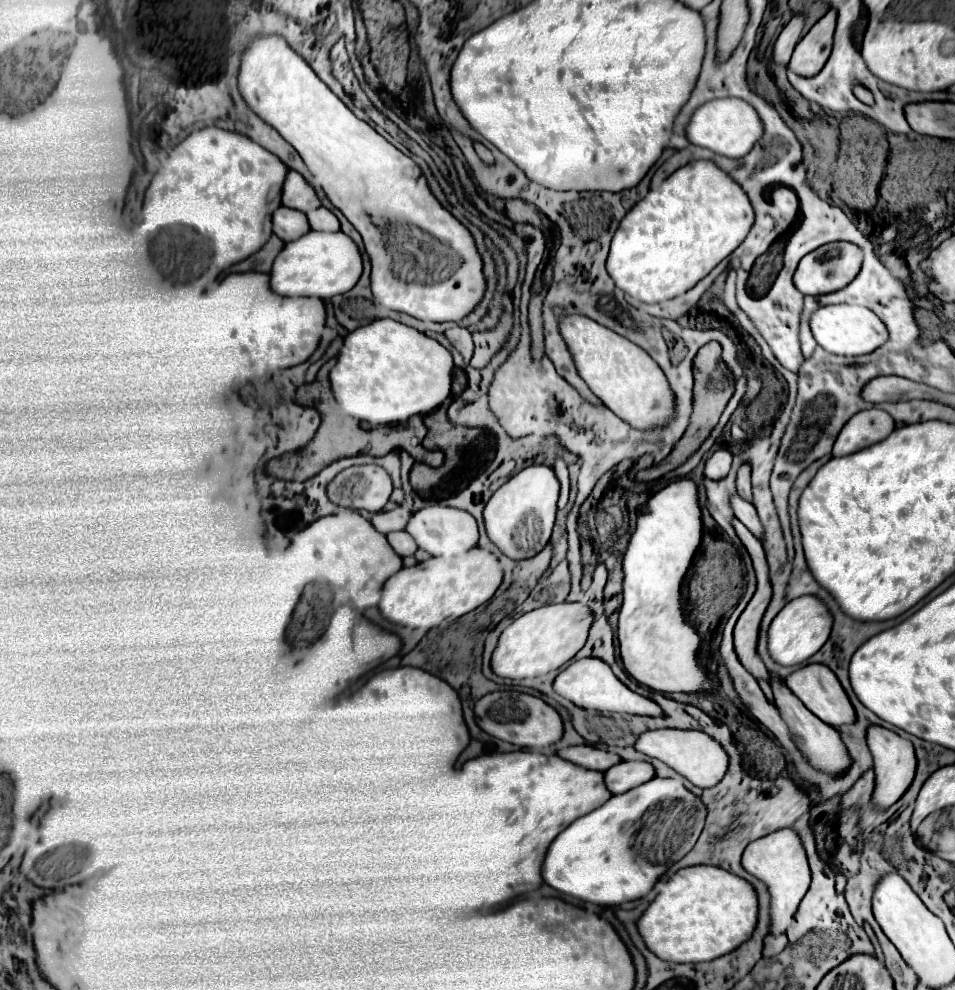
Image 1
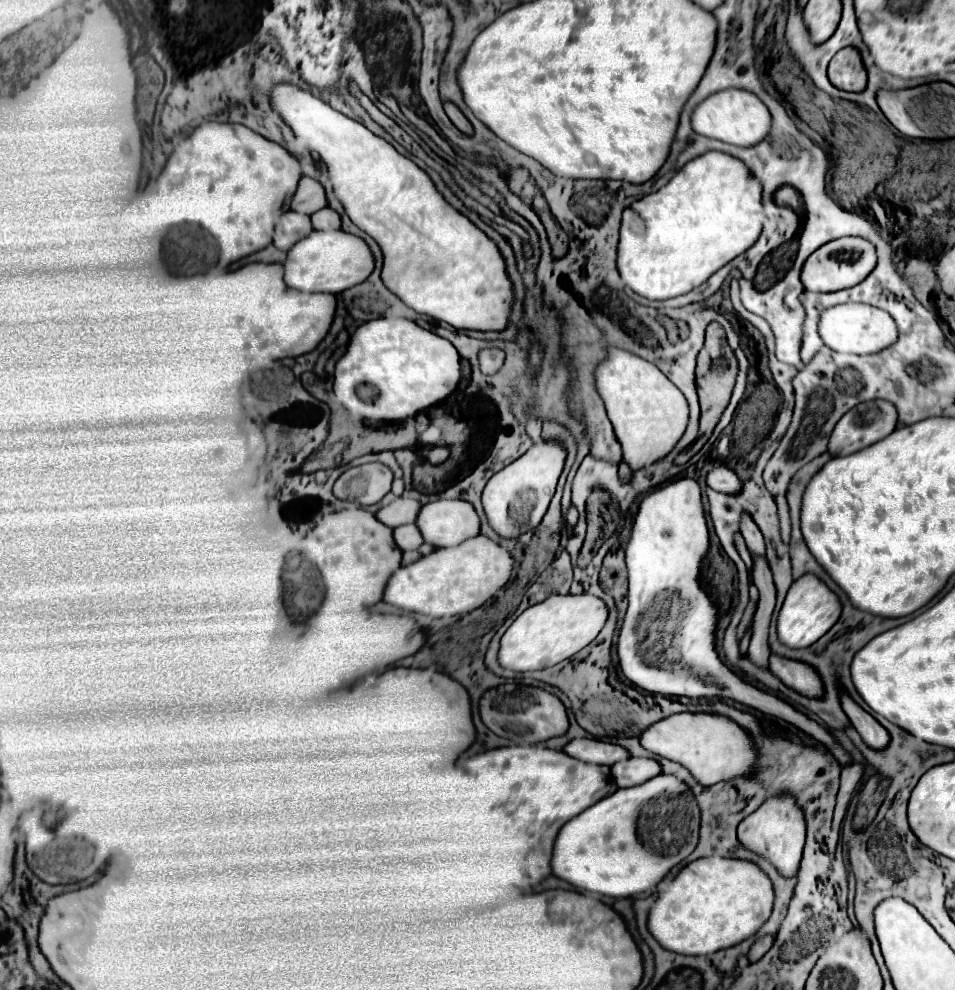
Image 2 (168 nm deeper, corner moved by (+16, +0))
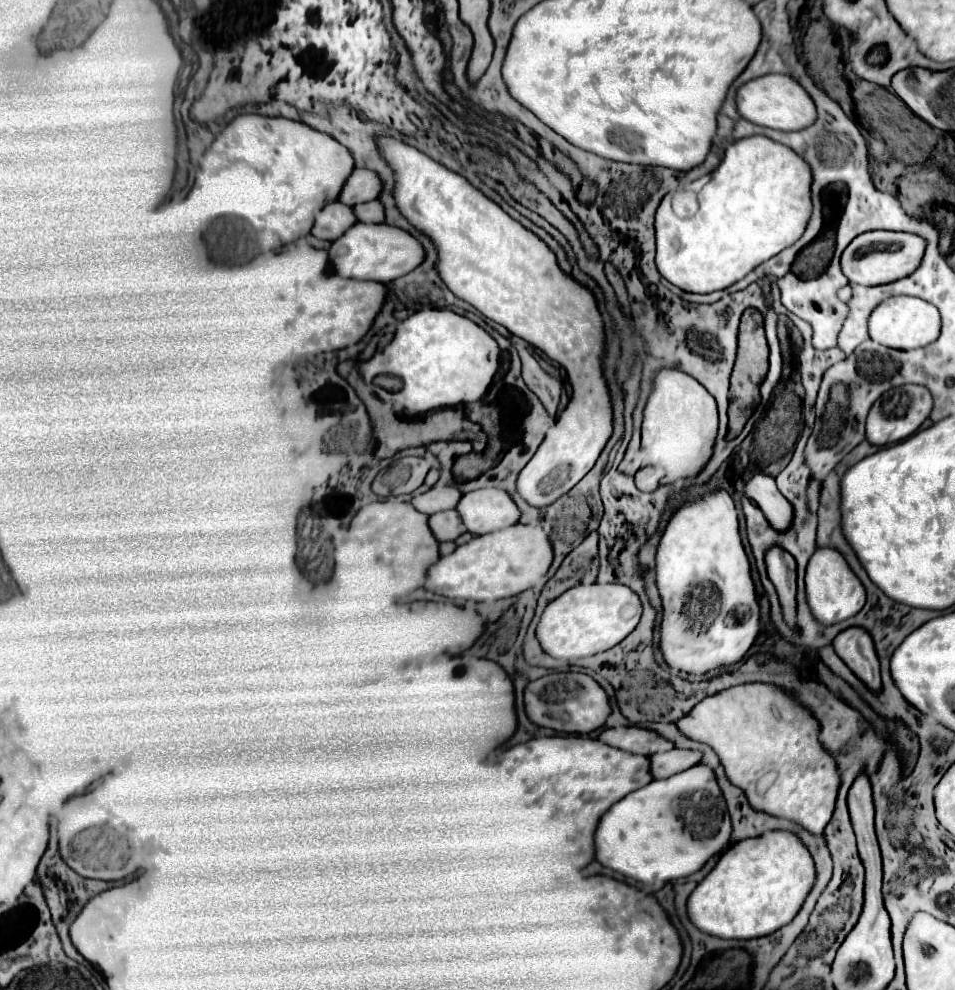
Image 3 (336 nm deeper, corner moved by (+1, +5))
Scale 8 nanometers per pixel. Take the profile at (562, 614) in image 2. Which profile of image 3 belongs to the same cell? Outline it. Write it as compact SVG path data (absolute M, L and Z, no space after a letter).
M621 583L579 585L565 591L547 605L537 625L537 639L545 653L555 659L573 661L603 653L621 643L639 623L643 613L639 595Z

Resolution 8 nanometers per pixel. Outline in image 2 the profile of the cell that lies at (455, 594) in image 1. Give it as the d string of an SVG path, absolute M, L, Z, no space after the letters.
M476 536L456 548L434 550L410 566L400 566L388 580L384 602L396 608L416 612L430 618L460 616L490 600L510 578L510 552L500 548L494 540Z

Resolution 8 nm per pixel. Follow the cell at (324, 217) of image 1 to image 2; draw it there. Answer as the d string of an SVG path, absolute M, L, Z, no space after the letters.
M322 208L310 214L310 222L314 230L338 230L340 228L340 216L330 208Z

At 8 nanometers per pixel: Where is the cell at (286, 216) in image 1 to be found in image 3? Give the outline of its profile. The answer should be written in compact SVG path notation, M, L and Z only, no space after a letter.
M331 203L327 207L323 207L315 227L313 227L313 235L319 239L339 239L347 229L351 229L355 225L357 217L353 213L353 207L343 205L343 203Z

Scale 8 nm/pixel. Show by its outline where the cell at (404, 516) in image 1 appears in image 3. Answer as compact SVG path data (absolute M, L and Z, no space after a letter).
M435 485L433 489L429 489L423 495L413 497L413 507L417 511L423 511L427 515L439 513L439 511L447 511L447 509L455 509L459 499L463 497L463 493L457 487L447 487L447 485Z

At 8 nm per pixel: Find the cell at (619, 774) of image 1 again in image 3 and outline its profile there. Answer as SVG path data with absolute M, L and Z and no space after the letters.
M673 749L667 753L659 753L651 757L651 773L655 779L667 779L675 773L681 773L701 761L701 751L689 751L689 749Z

